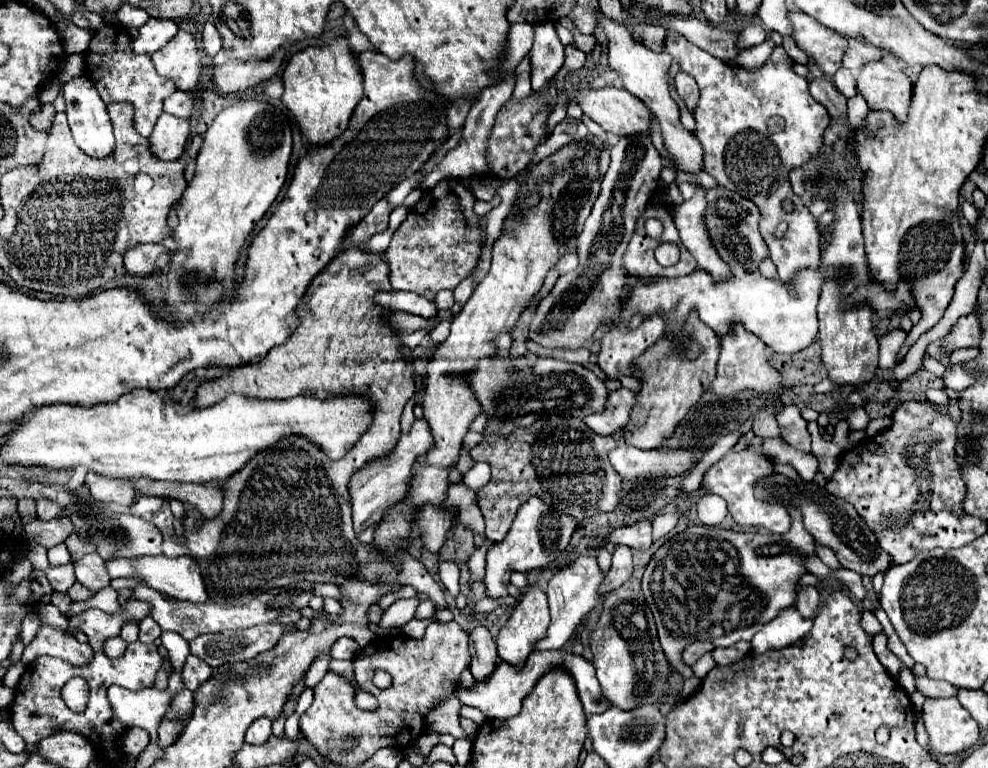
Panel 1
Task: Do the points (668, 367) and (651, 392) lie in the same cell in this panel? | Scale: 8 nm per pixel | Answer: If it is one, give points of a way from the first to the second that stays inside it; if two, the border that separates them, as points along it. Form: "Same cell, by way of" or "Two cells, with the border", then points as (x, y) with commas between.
Same cell, by way of (665, 382)

